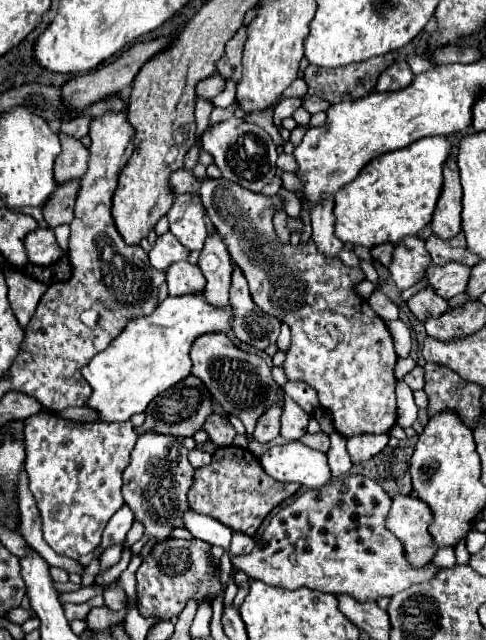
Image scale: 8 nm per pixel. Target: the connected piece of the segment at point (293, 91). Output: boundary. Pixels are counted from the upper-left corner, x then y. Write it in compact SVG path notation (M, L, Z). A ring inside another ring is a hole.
M299 71L299 76L295 82L283 92L281 101L291 97L303 98L307 94L308 85L303 78L303 71Z

